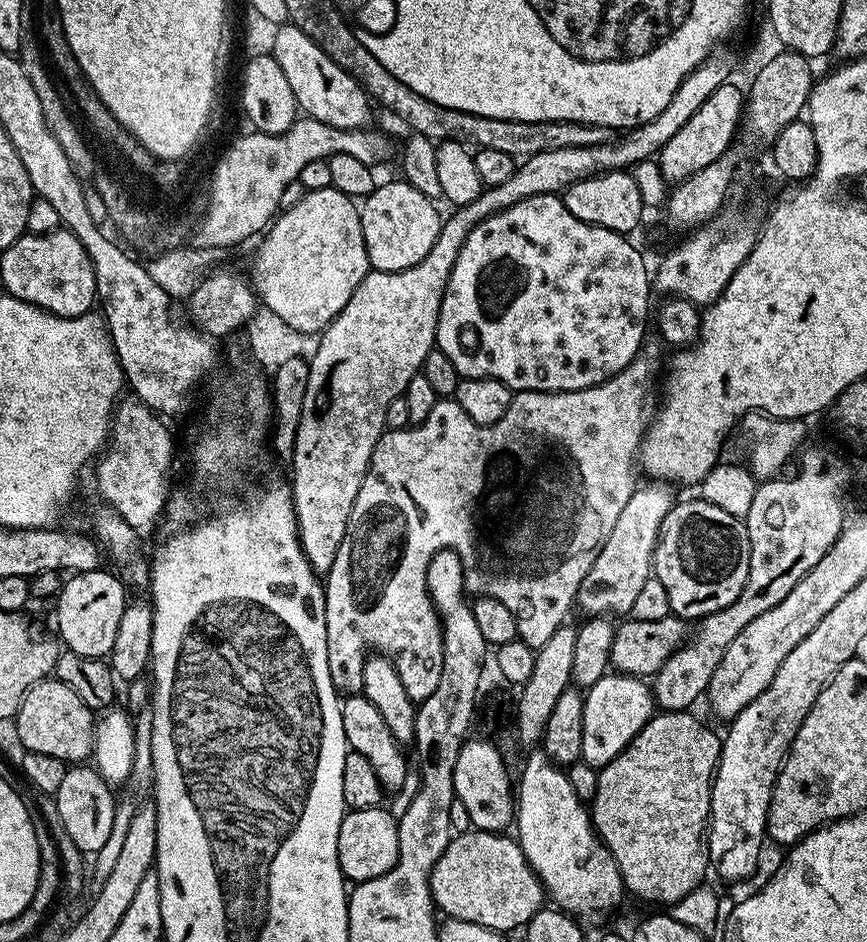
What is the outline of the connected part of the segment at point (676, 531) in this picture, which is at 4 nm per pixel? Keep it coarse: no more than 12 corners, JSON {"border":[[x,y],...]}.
{"border":[[703,498],[662,518],[652,574],[695,622],[742,594],[743,519]]}

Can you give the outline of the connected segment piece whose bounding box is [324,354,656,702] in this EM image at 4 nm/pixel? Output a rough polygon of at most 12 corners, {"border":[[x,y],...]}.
{"border":[[656,360],[385,431],[326,573],[337,693],[442,674],[428,567],[540,649],[638,487]]}

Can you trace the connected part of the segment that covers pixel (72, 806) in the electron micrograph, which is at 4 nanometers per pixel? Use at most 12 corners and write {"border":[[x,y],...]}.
{"border":[[92,766],[69,767],[54,815],[70,842],[95,854],[118,801]]}

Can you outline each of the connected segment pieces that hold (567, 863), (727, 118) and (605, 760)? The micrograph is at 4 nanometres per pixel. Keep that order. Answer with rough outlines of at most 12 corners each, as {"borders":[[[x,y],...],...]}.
{"borders":[[[567,771],[518,776],[514,832],[547,899],[576,918],[626,896]],[[729,82],[658,154],[665,180],[706,170],[737,139],[746,96]],[[639,676],[587,689],[580,760],[597,770],[654,714]]]}

